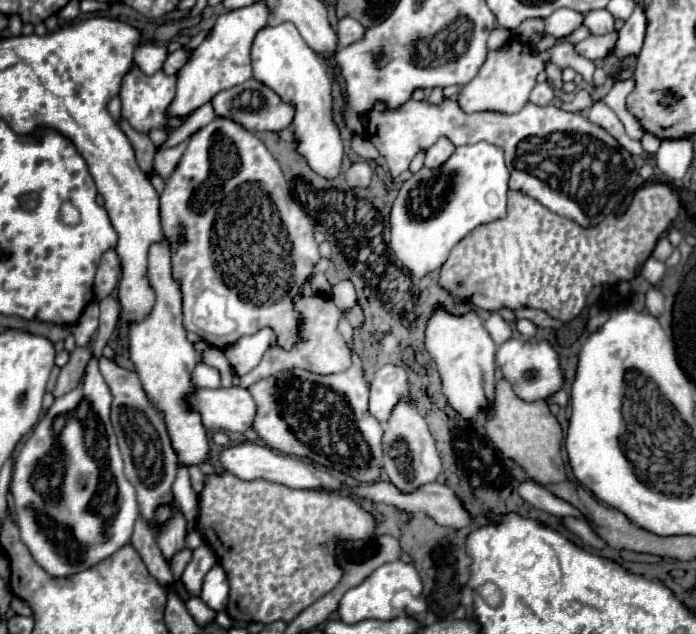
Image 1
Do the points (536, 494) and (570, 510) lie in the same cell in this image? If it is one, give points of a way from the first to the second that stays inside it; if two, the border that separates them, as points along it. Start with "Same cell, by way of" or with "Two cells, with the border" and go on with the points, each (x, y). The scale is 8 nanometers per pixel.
Same cell, by way of (553, 506)

